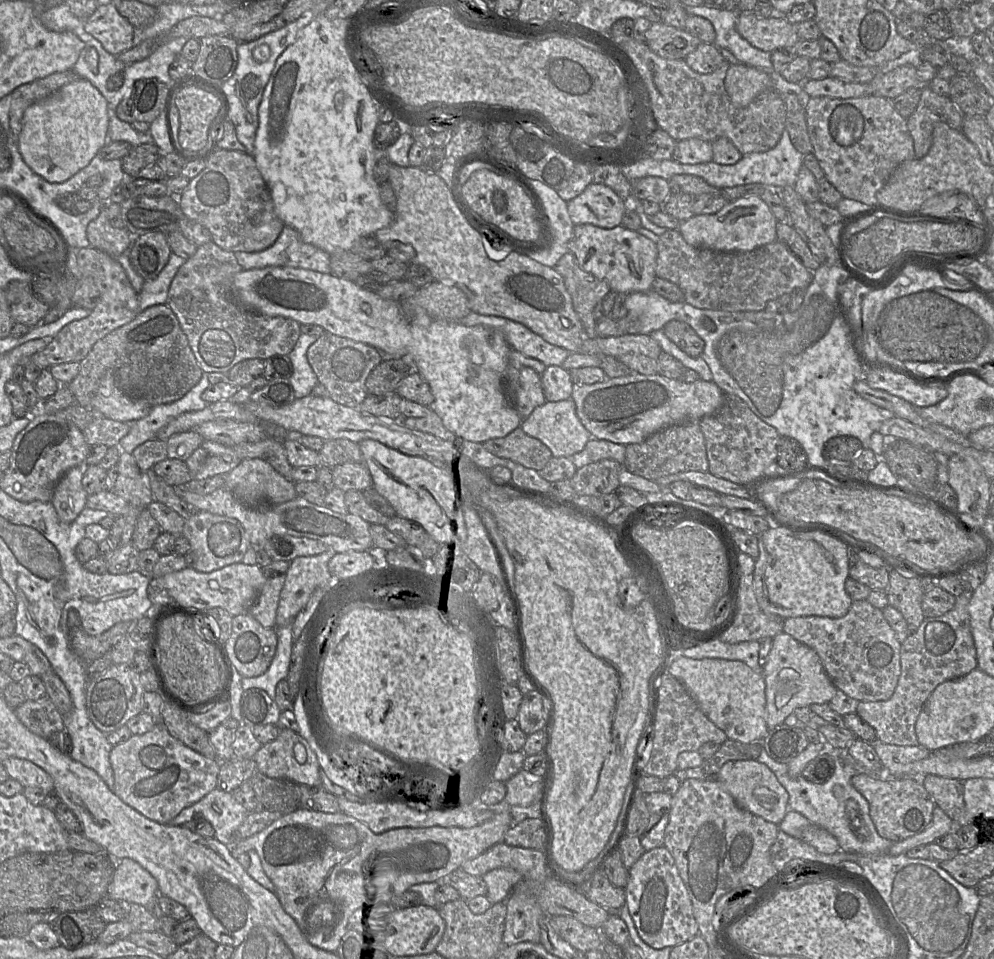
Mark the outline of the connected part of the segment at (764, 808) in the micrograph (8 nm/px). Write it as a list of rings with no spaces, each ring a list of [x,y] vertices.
[[[757,760],[729,761],[718,773],[717,781],[744,810],[779,825],[789,811],[789,795],[774,773]]]

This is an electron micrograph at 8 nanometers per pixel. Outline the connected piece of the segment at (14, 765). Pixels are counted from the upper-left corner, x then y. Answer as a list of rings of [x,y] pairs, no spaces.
[[[8,758],[2,762],[10,778],[24,787],[37,787],[46,792],[54,791],[52,777],[33,762],[20,758]]]

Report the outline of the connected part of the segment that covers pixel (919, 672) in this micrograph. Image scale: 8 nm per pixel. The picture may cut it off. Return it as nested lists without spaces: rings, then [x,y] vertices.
[[[964,591],[957,596],[954,607],[939,617],[925,617],[919,628],[911,633],[900,648],[900,676],[893,695],[885,701],[859,701],[856,713],[876,732],[876,739],[900,746],[918,745],[915,724],[920,711],[933,692],[942,682],[965,676],[977,667],[976,649],[970,627],[968,605],[973,591]]]

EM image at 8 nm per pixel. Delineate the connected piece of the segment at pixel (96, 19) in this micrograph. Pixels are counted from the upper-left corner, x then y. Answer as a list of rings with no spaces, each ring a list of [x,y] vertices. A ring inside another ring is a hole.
[[[113,3],[99,4],[96,11],[84,20],[84,28],[87,33],[100,41],[109,53],[115,56],[119,56],[135,46],[135,27],[119,13]]]

